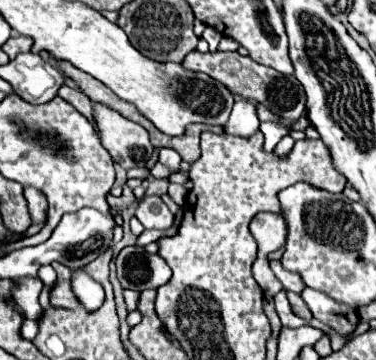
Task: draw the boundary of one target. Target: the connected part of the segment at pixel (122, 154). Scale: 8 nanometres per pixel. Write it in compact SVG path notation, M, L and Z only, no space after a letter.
M93 104L93 116L99 126L101 144L107 148L113 162L121 164L125 170L147 164L153 146L143 126L123 118L119 112L103 104Z

